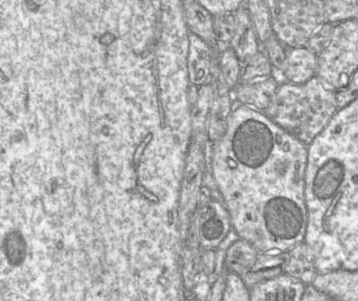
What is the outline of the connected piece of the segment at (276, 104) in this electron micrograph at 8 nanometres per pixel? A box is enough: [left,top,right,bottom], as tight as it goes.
[262,76,338,146]

